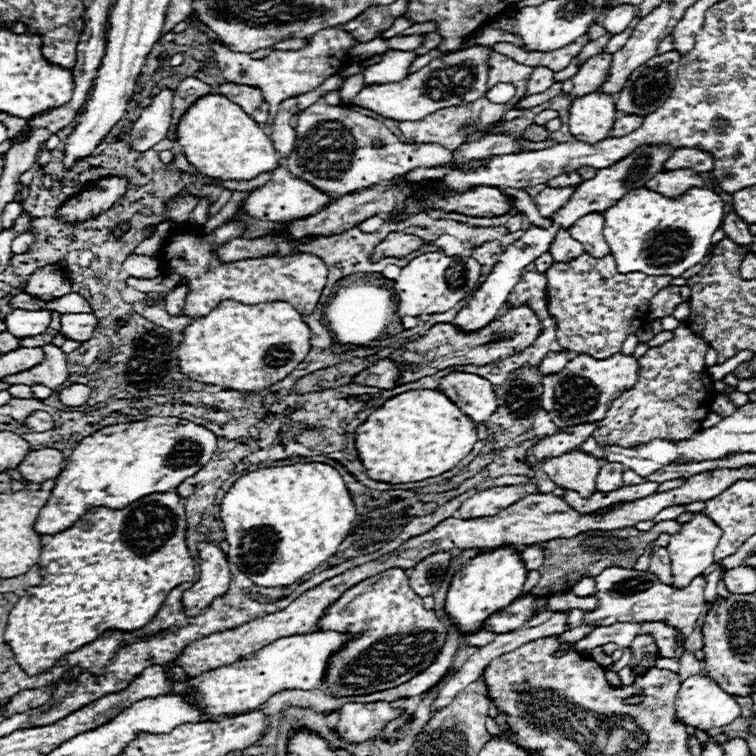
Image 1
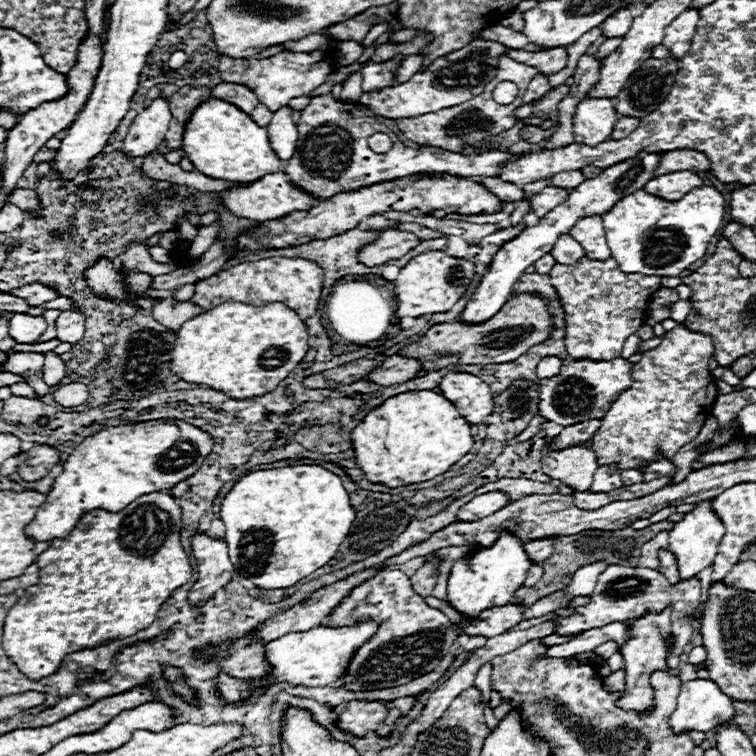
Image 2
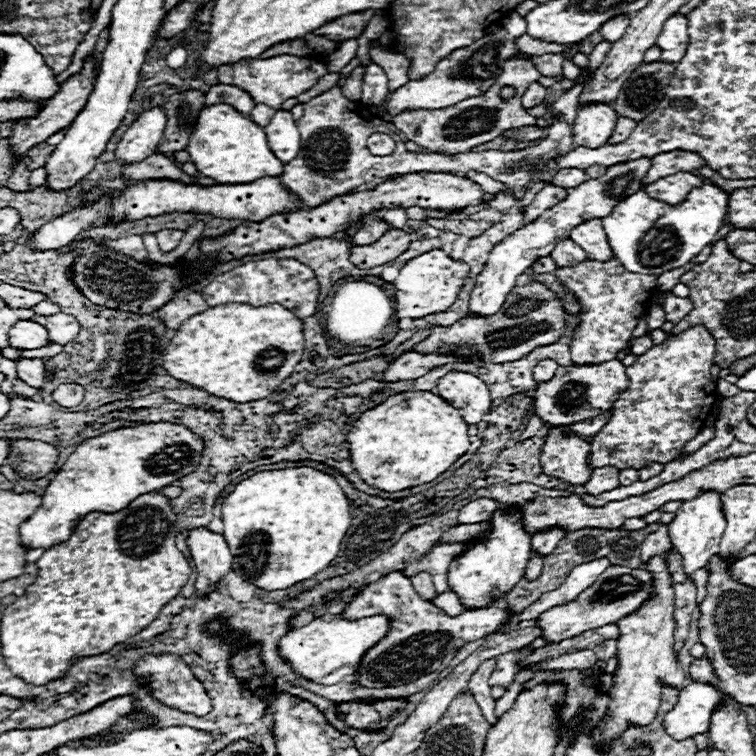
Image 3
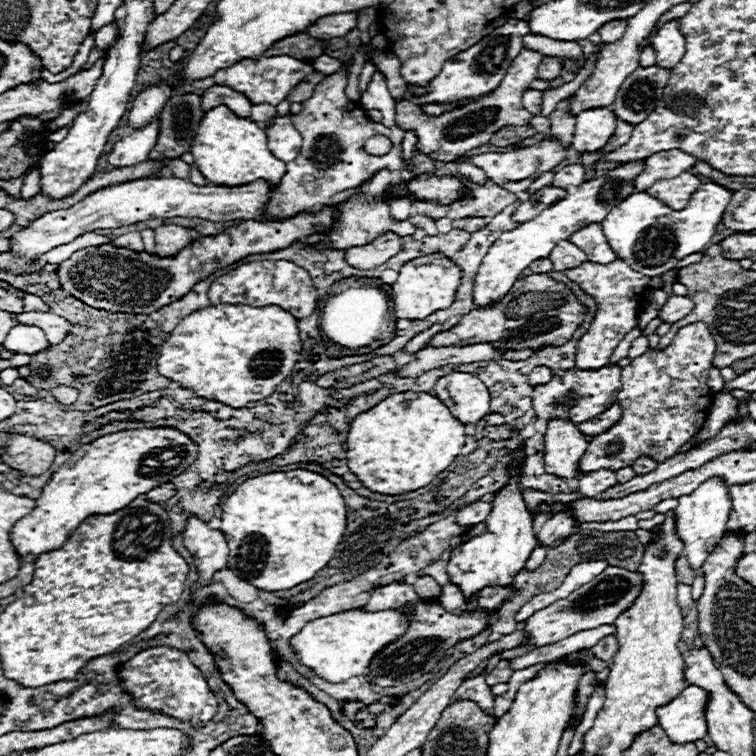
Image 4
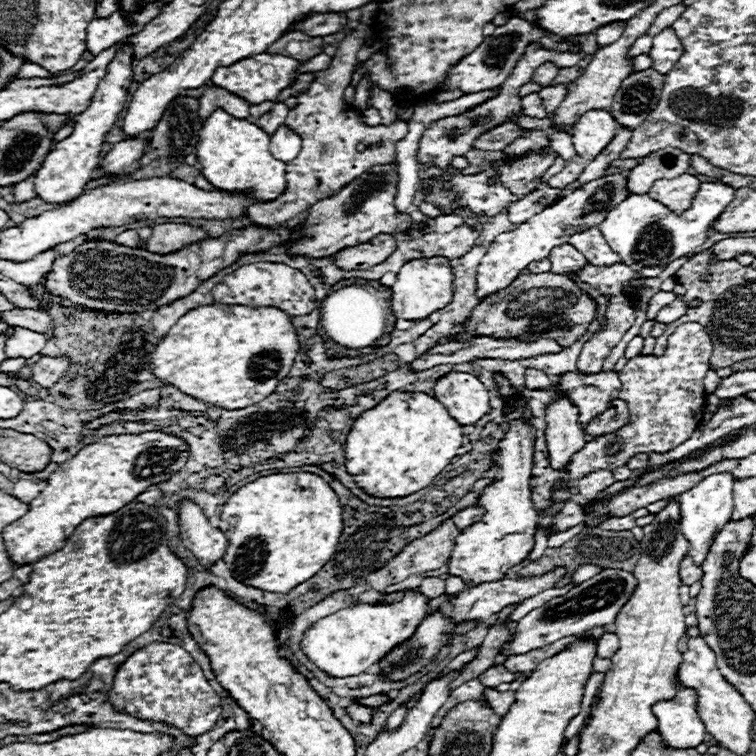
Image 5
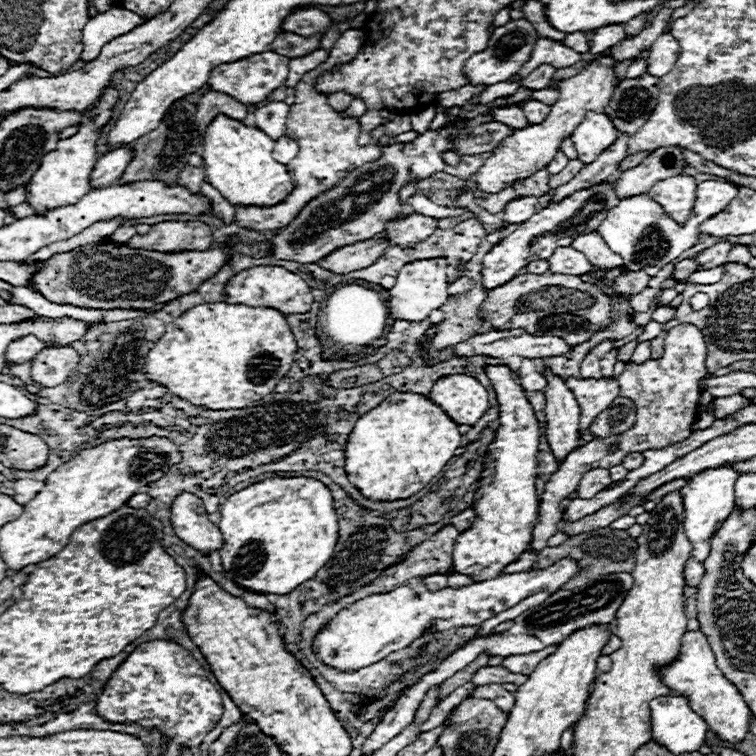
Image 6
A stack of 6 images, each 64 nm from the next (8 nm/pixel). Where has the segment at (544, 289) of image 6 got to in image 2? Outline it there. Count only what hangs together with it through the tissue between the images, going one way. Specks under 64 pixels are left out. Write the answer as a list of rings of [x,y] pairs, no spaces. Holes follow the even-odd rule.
[[[512,292],[506,306],[502,306],[502,310],[494,318],[480,324],[466,324],[466,322],[436,324],[426,332],[426,336],[402,348],[398,354],[422,358],[424,362],[422,374],[430,370],[440,370],[448,364],[502,364],[526,354],[538,342],[546,342],[552,332],[554,332],[554,316],[548,312],[546,300],[540,298],[538,294]]]

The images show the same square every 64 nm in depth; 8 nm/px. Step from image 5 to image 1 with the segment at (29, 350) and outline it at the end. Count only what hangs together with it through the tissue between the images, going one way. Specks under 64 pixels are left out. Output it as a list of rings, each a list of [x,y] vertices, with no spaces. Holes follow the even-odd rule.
[[[14,310],[6,316],[6,328],[16,338],[42,334],[50,324],[50,310]]]

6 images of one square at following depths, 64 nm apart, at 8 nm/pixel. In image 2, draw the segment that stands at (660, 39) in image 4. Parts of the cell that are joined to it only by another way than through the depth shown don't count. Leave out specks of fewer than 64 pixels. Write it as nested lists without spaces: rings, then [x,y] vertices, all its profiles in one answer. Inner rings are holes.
[[[686,10],[664,28],[662,44],[668,48],[668,56],[682,58],[690,50],[696,22],[698,22],[698,10]]]

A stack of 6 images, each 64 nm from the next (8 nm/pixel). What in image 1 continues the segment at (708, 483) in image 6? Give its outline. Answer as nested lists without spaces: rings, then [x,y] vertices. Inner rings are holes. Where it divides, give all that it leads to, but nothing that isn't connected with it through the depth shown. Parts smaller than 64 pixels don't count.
[[[685,512],[678,516],[676,521],[684,524],[676,534],[672,534],[670,544],[666,548],[670,550],[670,558],[672,558],[672,574],[674,574],[672,586],[682,588],[688,586],[688,582],[692,582],[696,576],[700,576],[704,568],[714,564],[714,550],[718,546],[718,540],[722,538],[722,528],[716,526],[712,518],[708,518],[704,512],[696,512],[694,516],[691,512]]]

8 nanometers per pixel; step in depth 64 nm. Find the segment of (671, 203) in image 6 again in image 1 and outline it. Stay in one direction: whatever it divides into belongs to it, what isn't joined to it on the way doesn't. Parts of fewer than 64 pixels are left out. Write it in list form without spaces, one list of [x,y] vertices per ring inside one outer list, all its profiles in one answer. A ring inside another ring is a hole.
[[[688,168],[658,172],[650,182],[646,182],[648,190],[654,190],[666,198],[682,196],[686,190],[700,188],[700,186],[704,186],[704,180],[694,170]]]

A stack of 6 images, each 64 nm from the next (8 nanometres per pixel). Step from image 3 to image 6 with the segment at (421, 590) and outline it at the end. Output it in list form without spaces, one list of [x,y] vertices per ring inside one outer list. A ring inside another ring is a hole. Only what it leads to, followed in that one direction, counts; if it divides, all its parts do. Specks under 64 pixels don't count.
[[[432,574],[424,578],[426,586],[430,586],[430,590],[440,590],[442,586],[448,586],[448,576],[446,574]]]

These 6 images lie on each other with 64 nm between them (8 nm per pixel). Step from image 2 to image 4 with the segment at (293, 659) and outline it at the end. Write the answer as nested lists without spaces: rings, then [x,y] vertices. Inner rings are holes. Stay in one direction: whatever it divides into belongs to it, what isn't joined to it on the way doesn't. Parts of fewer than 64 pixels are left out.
[[[406,604],[400,610],[378,610],[378,612],[352,608],[352,610],[344,610],[344,612],[308,622],[304,630],[300,630],[290,640],[290,644],[296,656],[302,660],[302,664],[310,666],[320,678],[328,682],[342,682],[346,678],[364,674],[372,658],[382,648],[386,648],[390,642],[404,636],[412,622],[410,614],[414,614],[412,604]]]

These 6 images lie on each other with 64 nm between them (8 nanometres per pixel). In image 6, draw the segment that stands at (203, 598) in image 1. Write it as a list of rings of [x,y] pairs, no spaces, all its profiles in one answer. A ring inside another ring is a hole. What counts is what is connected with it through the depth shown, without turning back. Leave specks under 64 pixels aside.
[[[182,492],[170,506],[170,524],[178,538],[200,552],[218,550],[222,546],[220,530],[208,520],[202,500],[196,494]]]

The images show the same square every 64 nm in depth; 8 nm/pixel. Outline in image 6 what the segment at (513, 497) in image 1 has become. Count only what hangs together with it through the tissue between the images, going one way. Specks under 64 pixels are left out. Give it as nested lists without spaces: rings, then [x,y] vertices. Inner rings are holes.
[[[468,508],[468,510],[464,510],[464,512],[460,512],[458,516],[454,516],[454,518],[452,518],[452,526],[454,526],[456,530],[464,532],[464,530],[468,530],[468,528],[470,528],[472,520],[474,520],[474,510],[472,510],[472,508]]]

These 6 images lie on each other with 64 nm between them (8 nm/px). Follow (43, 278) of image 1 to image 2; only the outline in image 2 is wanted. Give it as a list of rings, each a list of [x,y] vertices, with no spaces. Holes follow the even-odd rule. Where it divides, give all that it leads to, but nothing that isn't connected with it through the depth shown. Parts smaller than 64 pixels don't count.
[[[34,282],[30,286],[22,286],[22,288],[12,288],[8,294],[26,300],[30,306],[40,306],[44,302],[50,302],[50,300],[58,298],[58,294],[54,290],[50,290],[50,288],[46,288],[46,286],[38,284],[38,282]]]

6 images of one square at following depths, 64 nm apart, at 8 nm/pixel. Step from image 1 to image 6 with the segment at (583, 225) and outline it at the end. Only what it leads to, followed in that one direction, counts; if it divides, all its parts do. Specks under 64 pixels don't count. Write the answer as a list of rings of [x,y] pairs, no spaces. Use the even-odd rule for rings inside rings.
[[[590,232],[590,234],[582,234],[572,242],[572,248],[586,254],[588,262],[592,266],[604,266],[604,268],[620,268],[624,266],[622,258],[618,254],[614,254],[606,242],[602,240],[602,236],[598,232]]]

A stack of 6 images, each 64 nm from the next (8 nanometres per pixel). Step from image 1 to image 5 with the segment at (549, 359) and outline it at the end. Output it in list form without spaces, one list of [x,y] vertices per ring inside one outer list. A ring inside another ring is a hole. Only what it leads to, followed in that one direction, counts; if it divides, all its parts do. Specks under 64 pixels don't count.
[[[528,368],[528,370],[526,370],[524,386],[526,386],[528,390],[542,390],[542,388],[548,388],[550,384],[552,384],[552,378],[550,378],[546,372],[542,372],[542,370],[538,370],[538,368]]]

